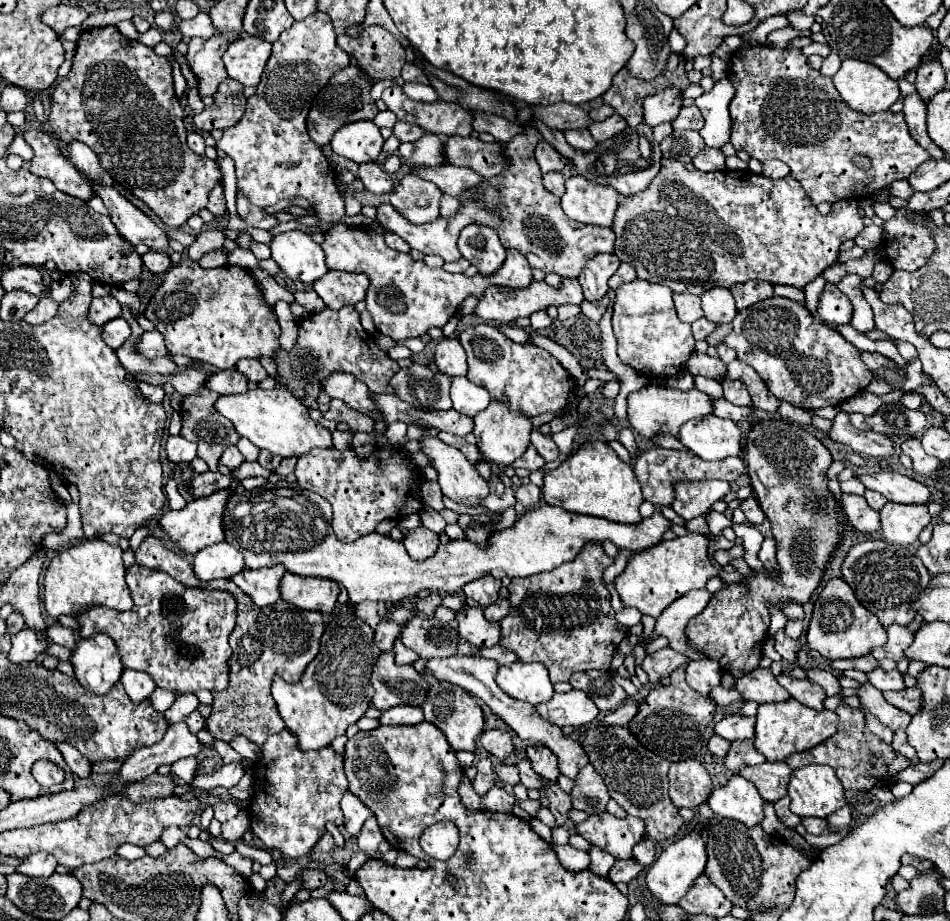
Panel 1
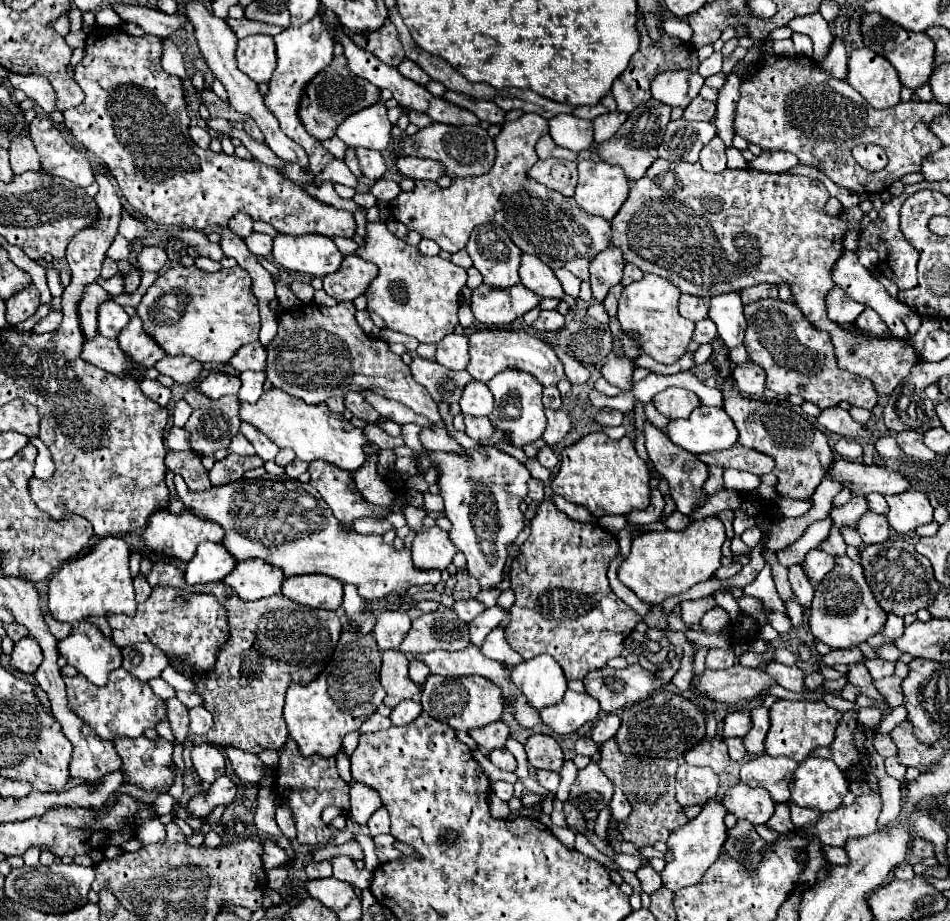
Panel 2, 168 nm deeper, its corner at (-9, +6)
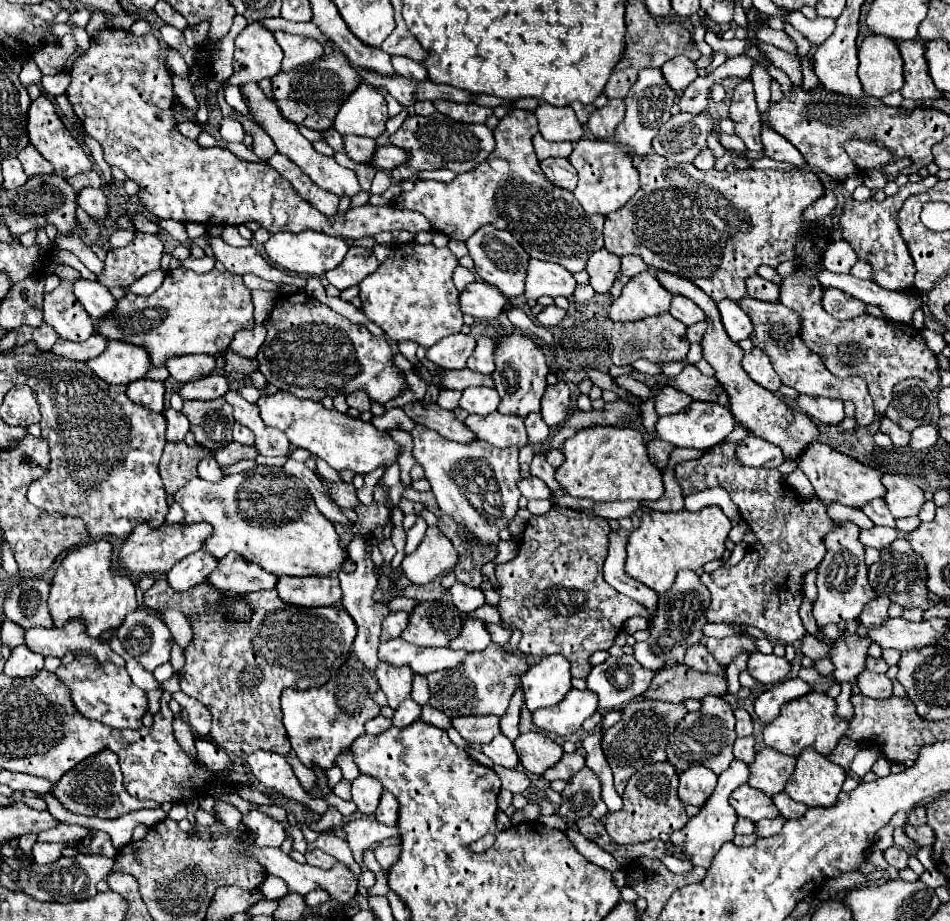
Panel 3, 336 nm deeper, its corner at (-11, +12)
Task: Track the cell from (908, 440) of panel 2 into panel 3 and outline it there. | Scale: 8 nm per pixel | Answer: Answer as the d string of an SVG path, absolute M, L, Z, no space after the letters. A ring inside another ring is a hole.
M883 418L881 420L881 432L887 434L895 446L909 446L911 442L911 434L903 428L899 428L895 422L891 422L889 418Z

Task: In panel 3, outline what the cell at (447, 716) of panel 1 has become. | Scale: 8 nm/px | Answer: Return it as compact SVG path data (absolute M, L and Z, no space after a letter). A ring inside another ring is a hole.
M489 644L483 652L471 652L467 660L453 668L427 674L431 698L429 704L439 708L447 716L469 716L469 714L495 714L503 716L509 704L513 690L517 688L519 676L527 670L527 662L517 658L513 652L503 650L501 646Z

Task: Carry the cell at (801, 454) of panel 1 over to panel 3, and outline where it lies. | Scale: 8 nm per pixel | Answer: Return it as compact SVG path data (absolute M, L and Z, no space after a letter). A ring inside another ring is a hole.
M655 272L657 280L673 294L681 294L681 296L687 296L691 298L707 316L707 332L701 340L701 346L703 346L703 358L713 366L715 370L715 378L719 380L719 384L725 388L725 392L729 394L729 408L731 408L731 414L735 416L735 420L749 430L749 434L757 436L757 438L763 438L767 442L773 442L777 444L783 454L785 454L785 460L791 460L791 462L797 462L797 458L807 450L807 446L811 446L813 442L819 440L819 430L815 426L815 422L809 418L809 416L803 416L799 410L791 408L789 404L785 404L781 400L781 396L777 394L771 394L769 390L761 388L759 384L755 384L747 372L743 372L741 368L741 358L743 358L743 350L727 336L723 324L721 324L721 316L719 316L719 310L717 310L717 304L701 290L701 288L695 288L695 284L691 284L687 278L681 278L681 276L673 276L669 272Z

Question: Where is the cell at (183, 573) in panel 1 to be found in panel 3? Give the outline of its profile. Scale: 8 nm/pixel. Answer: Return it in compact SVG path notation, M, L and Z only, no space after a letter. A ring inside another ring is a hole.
M157 578L155 584L145 592L145 606L155 610L167 610L175 608L181 610L191 624L193 640L183 650L185 652L185 666L179 670L181 690L187 696L197 698L203 702L209 712L213 714L213 726L211 726L211 738L217 746L221 746L225 752L235 754L239 758L247 758L255 750L269 750L275 754L287 756L291 752L287 730L281 722L281 706L279 698L281 692L289 686L293 688L313 688L325 684L337 668L347 660L353 638L355 638L355 622L351 616L337 606L319 606L319 608L303 608L295 604L283 602L275 590L263 590L253 594L243 594L243 602L251 606L251 618L245 622L227 620L227 612L223 612L223 604L219 604L219 596L227 596L225 592L219 592L217 588L211 588L209 582L197 584L195 588L189 588L187 592L175 592L171 586L167 586L167 578Z

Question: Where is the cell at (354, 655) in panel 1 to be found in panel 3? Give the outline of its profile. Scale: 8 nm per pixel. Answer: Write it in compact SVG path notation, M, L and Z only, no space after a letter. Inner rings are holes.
M351 654L347 664L343 664L343 668L327 684L311 690L287 688L281 694L281 710L295 756L309 768L313 764L321 766L323 770L331 768L339 752L349 748L355 738L365 732L365 722L379 716L381 706L373 700L377 690L379 682Z

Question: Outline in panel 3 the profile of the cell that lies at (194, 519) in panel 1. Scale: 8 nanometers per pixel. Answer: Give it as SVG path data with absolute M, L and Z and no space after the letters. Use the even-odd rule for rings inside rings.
M141 524L137 526L127 542L123 544L121 548L121 564L127 568L127 570L133 570L133 572L169 572L169 568L183 560L185 556L197 552L203 548L203 540L207 540L207 536L211 536L211 526L209 524L163 524L155 530L151 530L149 524Z

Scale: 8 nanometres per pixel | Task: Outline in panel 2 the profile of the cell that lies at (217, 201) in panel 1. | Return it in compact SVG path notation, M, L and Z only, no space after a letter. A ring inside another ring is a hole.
M239 214L233 222L229 222L227 226L231 232L235 232L239 238L247 238L253 232L253 220L245 214Z

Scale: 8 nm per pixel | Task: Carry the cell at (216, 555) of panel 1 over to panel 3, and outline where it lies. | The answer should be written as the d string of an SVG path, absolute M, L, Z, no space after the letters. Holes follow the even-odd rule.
M203 550L179 560L169 572L167 572L167 582L171 584L173 590L183 592L189 590L191 586L197 586L201 582L207 580L207 576L213 572L215 564L219 564L219 560Z

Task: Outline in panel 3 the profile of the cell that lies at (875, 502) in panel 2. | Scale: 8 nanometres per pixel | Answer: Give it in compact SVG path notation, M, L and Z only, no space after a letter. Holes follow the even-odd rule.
M875 498L871 502L867 502L863 506L863 512L871 518L873 524L879 524L879 526L895 526L895 518L891 516L887 504L883 498Z

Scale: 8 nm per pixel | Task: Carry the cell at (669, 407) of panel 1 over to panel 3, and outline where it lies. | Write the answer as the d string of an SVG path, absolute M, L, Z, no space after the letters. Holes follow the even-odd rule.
M671 386L661 388L655 396L655 410L659 416L681 412L687 404L691 404L691 396L683 396L683 392L677 392L677 388Z

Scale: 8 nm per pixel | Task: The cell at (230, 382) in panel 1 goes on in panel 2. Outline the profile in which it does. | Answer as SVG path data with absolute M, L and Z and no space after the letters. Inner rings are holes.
M211 372L207 378L203 378L197 384L197 390L211 400L223 398L227 394L237 394L239 388L241 388L241 380L237 376L229 376L221 372Z

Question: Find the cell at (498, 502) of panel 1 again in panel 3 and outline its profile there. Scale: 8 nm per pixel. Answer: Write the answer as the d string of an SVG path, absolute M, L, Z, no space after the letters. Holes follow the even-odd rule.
M421 424L411 430L411 436L413 456L425 468L425 478L431 482L439 510L475 536L481 548L497 552L499 532L517 516L517 502L521 498L517 488L521 480L519 450L497 448L483 440L473 440L471 444L451 442Z

